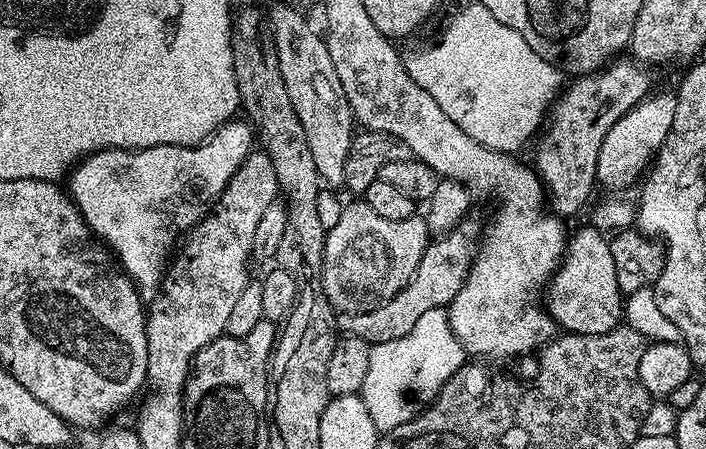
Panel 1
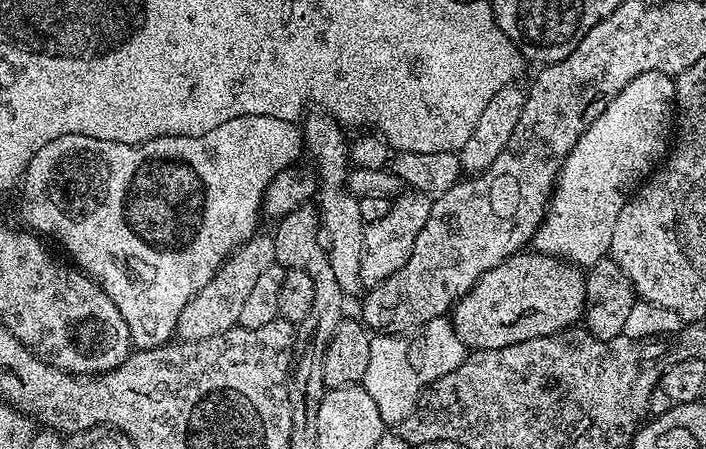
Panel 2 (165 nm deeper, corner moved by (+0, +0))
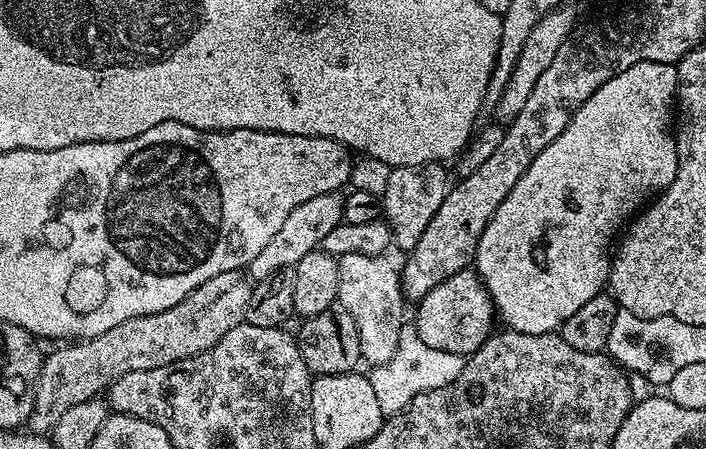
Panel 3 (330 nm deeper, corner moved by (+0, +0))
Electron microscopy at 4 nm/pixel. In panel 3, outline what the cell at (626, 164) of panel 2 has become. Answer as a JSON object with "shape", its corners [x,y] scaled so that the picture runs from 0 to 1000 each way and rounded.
{"shape":[[[904,138],[881,165],[870,165],[858,192],[847,192],[810,256],[802,290],[728,405],[728,423],[717,432],[711,459],[700,468],[688,512],[683,512],[671,581],[671,604],[694,655],[698,688],[724,737],[788,739],[807,699],[857,648],[875,519],[919,448],[942,428],[960,388],[955,292],[959,232],[958,143]]]}

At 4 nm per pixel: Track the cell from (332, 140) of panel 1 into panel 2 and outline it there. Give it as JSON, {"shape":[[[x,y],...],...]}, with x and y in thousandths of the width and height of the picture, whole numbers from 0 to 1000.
{"shape":[[[442,245],[429,261],[428,292],[435,345],[442,345],[441,363],[450,394],[450,470],[467,592],[473,599],[473,619],[490,655],[508,653],[510,592],[516,555],[516,510],[518,506],[513,477],[507,468],[507,445],[493,421],[496,381],[496,312],[487,305],[489,287],[458,245]]]}

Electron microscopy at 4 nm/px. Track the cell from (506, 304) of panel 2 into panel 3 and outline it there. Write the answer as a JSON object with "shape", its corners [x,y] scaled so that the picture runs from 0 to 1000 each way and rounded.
{"shape":[[[669,601],[637,610],[632,628],[620,628],[620,637],[615,637],[615,646],[609,646],[609,655],[603,655],[588,686],[586,728],[592,753],[613,780],[632,780],[632,788],[661,797],[677,782],[700,739],[697,666],[680,617]]]}

